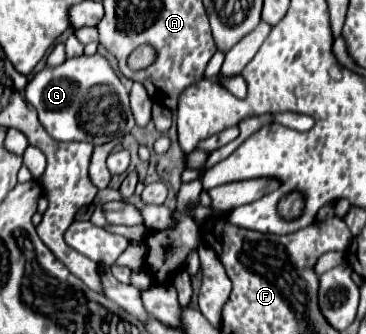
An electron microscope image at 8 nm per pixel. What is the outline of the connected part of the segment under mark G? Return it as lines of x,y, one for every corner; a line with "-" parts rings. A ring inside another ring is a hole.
100,53
78,55
74,59
66,59
58,67
44,67
28,83
26,95
28,101
36,107
40,123
56,141
88,141
92,145
102,145
112,139
124,137
132,131
132,127
136,127
128,91
110,67
108,59

